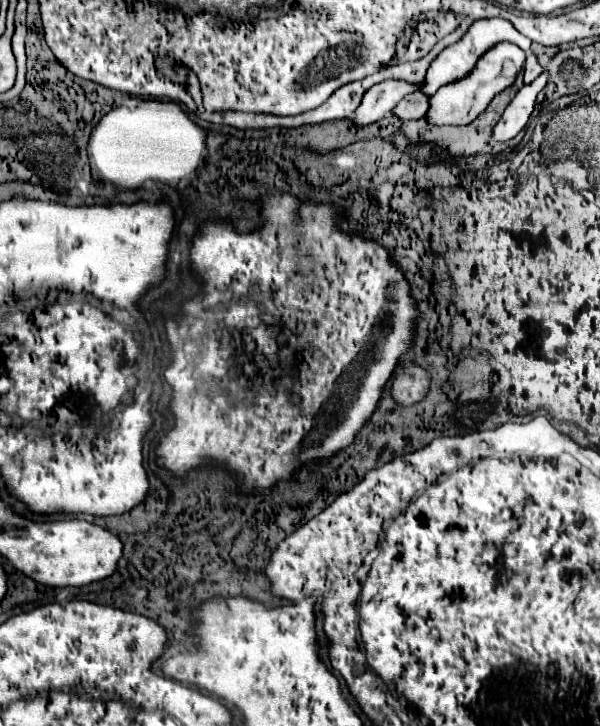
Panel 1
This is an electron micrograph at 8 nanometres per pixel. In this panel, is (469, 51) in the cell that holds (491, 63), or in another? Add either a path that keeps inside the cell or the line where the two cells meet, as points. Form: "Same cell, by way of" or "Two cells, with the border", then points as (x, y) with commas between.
Two cells, with the border (469, 74), (472, 73), (472, 70), (475, 70), (479, 59), (484, 54), (487, 54), (488, 50), (499, 45)

